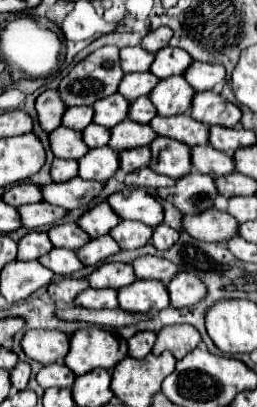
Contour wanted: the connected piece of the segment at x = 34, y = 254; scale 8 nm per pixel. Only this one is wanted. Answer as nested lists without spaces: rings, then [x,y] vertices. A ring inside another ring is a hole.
[[[30,231],[18,241],[18,259],[32,261],[32,259],[38,259],[40,255],[48,253],[50,249],[52,249],[52,243],[46,233]]]

